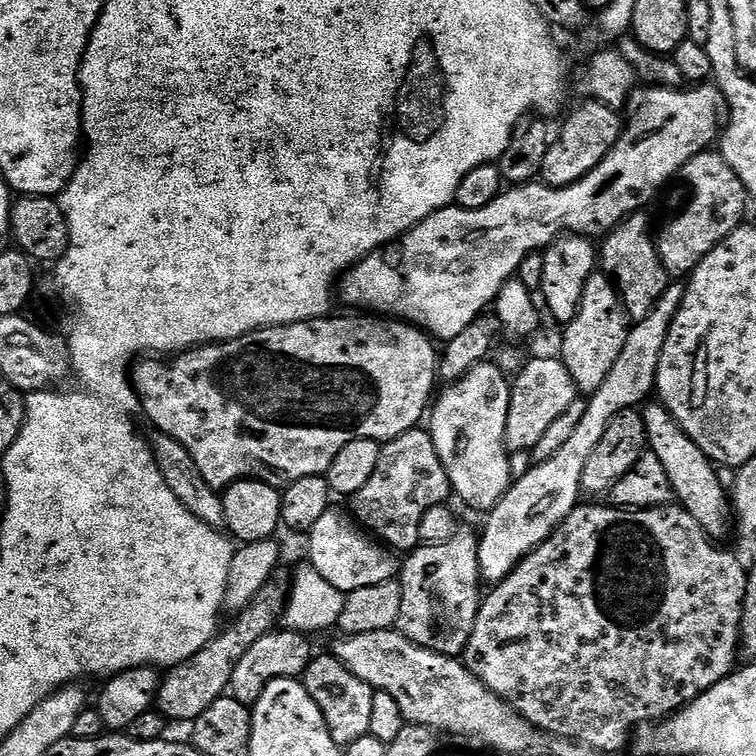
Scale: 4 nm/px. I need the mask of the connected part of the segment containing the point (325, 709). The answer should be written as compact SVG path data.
M331 654L313 655L308 669L304 671L302 683L305 690L318 702L322 718L330 730L330 738L341 746L358 742L358 738L370 733L370 713L374 706L374 690L358 674L350 674L339 658Z

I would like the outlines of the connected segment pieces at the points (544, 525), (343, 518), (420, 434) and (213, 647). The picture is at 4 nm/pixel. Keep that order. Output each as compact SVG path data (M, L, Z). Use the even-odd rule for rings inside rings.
M669 283L662 298L646 314L646 318L635 321L629 327L626 346L618 354L618 362L606 374L606 382L587 397L588 405L582 414L582 422L574 426L574 434L554 454L541 464L533 463L529 472L524 472L513 479L508 493L487 513L484 532L479 533L480 574L489 585L495 586L505 580L539 544L552 537L560 523L581 503L582 470L586 470L586 461L594 454L594 446L602 442L606 426L620 412L631 408L639 409L653 395L658 374L658 362L662 358L662 346L678 310L682 306L684 284Z
M330 506L307 533L310 566L330 582L339 592L362 590L362 586L378 586L387 580L396 580L398 560L383 543L377 542L347 511L339 512Z
M417 426L411 432L387 441L381 447L378 466L370 482L351 497L350 512L377 541L397 553L411 553L421 547L420 527L426 512L453 495L452 483L438 458L431 431Z
M273 578L258 590L258 594L252 599L251 604L239 613L237 624L232 624L228 629L221 631L215 640L212 640L194 658L182 662L178 666L167 669L163 673L160 689L156 695L155 707L164 715L169 722L185 720L191 722L196 720L204 711L210 710L218 698L229 691L234 678L234 666L242 659L246 650L258 642L267 632L273 631L281 619L282 613L288 606L290 588L279 578Z

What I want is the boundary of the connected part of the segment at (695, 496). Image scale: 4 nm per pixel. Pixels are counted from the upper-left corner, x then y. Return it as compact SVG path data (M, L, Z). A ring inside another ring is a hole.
M648 402L643 405L642 415L646 426L648 448L662 462L666 474L670 477L673 497L679 507L685 508L691 516L702 526L702 530L709 538L724 536L730 528L730 496L726 491L726 484L720 481L717 465L709 460L701 448L682 430L682 426L670 414L665 404Z

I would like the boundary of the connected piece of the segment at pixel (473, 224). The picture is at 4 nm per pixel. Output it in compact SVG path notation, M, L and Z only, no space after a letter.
M708 82L679 88L644 86L633 91L626 108L629 112L628 116L626 112L626 123L618 142L612 145L606 158L602 158L602 162L578 182L565 188L552 188L543 182L517 184L501 192L490 206L482 206L482 210L455 206L438 210L418 222L418 226L399 240L374 250L348 269L338 284L339 299L341 296L346 303L356 307L353 309L368 314L383 314L406 324L415 324L437 341L449 342L456 338L472 322L485 315L487 304L488 307L495 305L502 286L519 273L522 262L526 262L530 254L543 253L565 234L603 238L628 217L647 209L647 204L675 172L677 175L690 158L713 147L718 136L716 115L719 112L721 115L722 99L719 90Z

